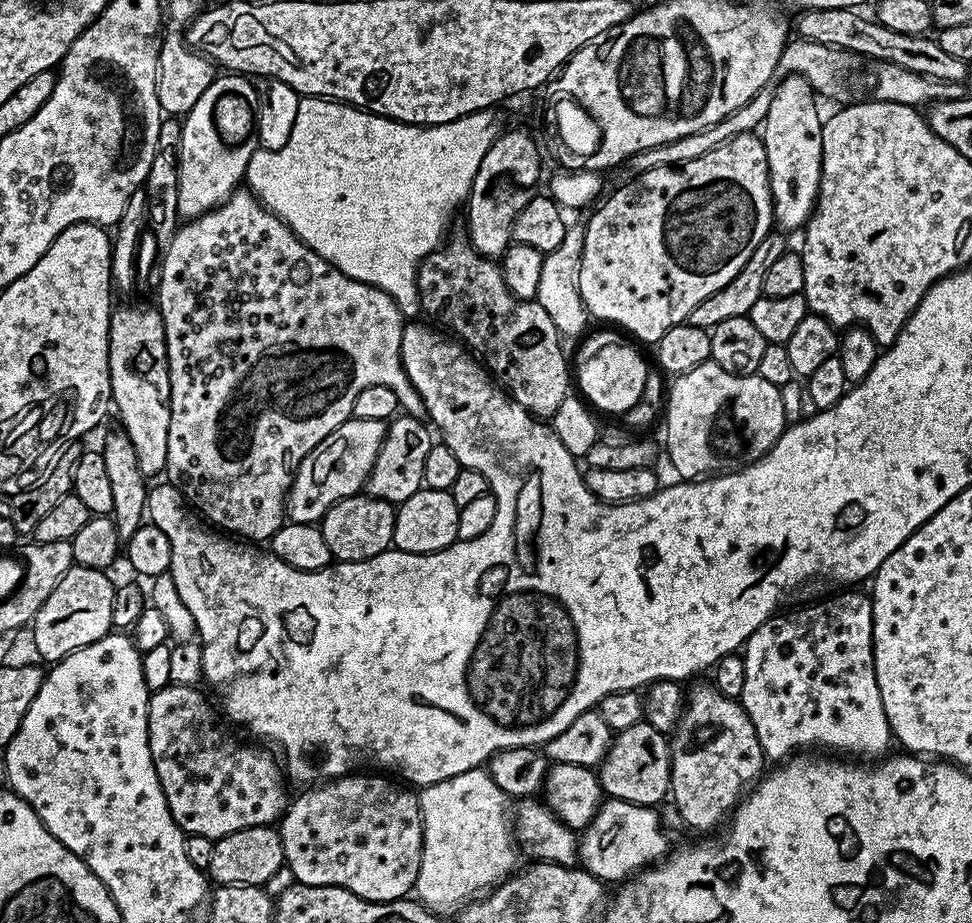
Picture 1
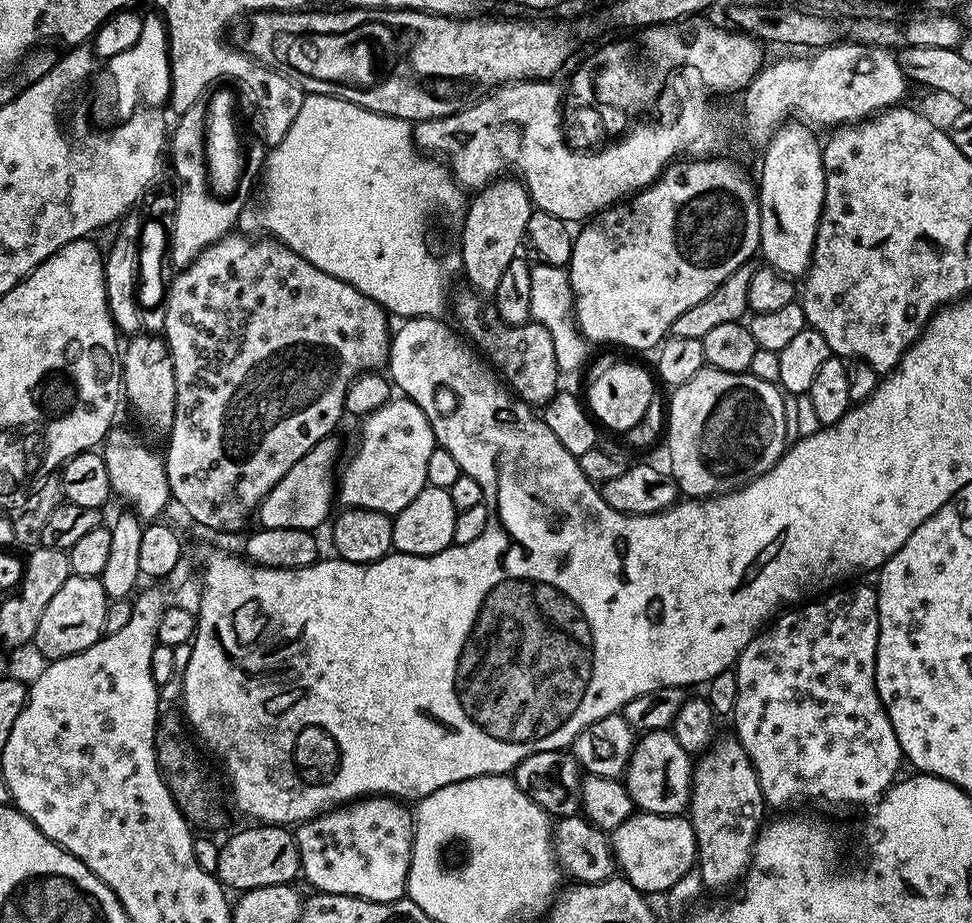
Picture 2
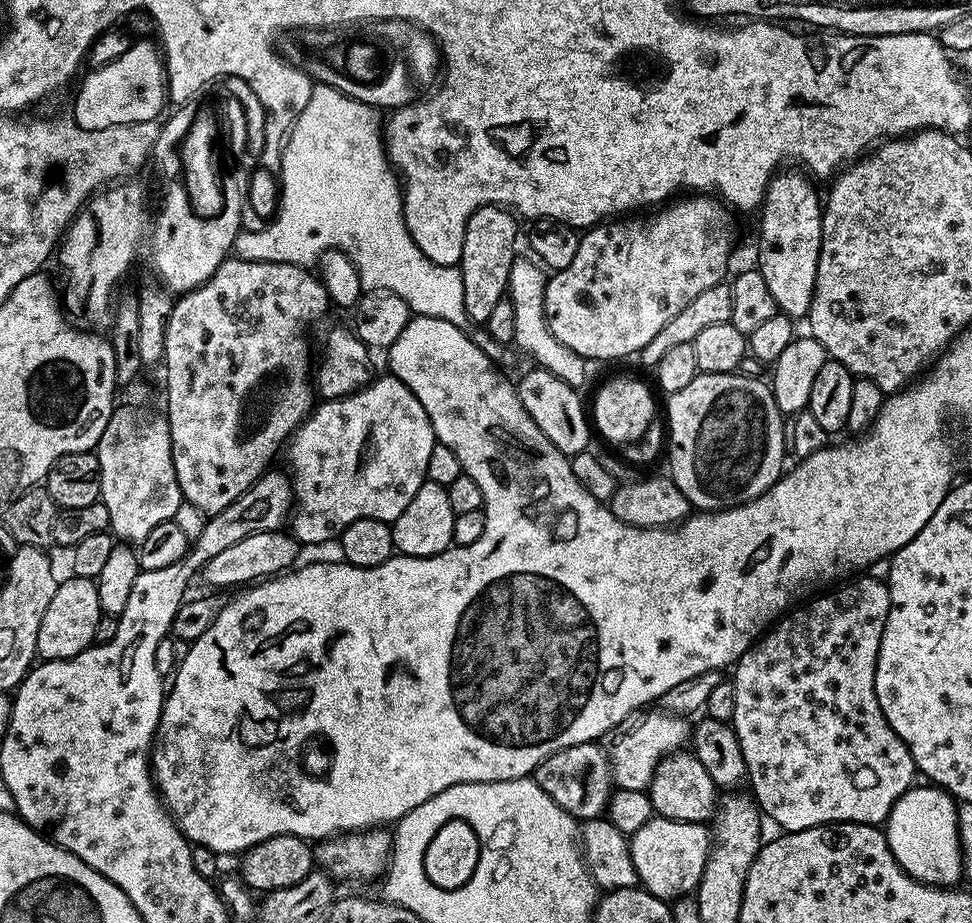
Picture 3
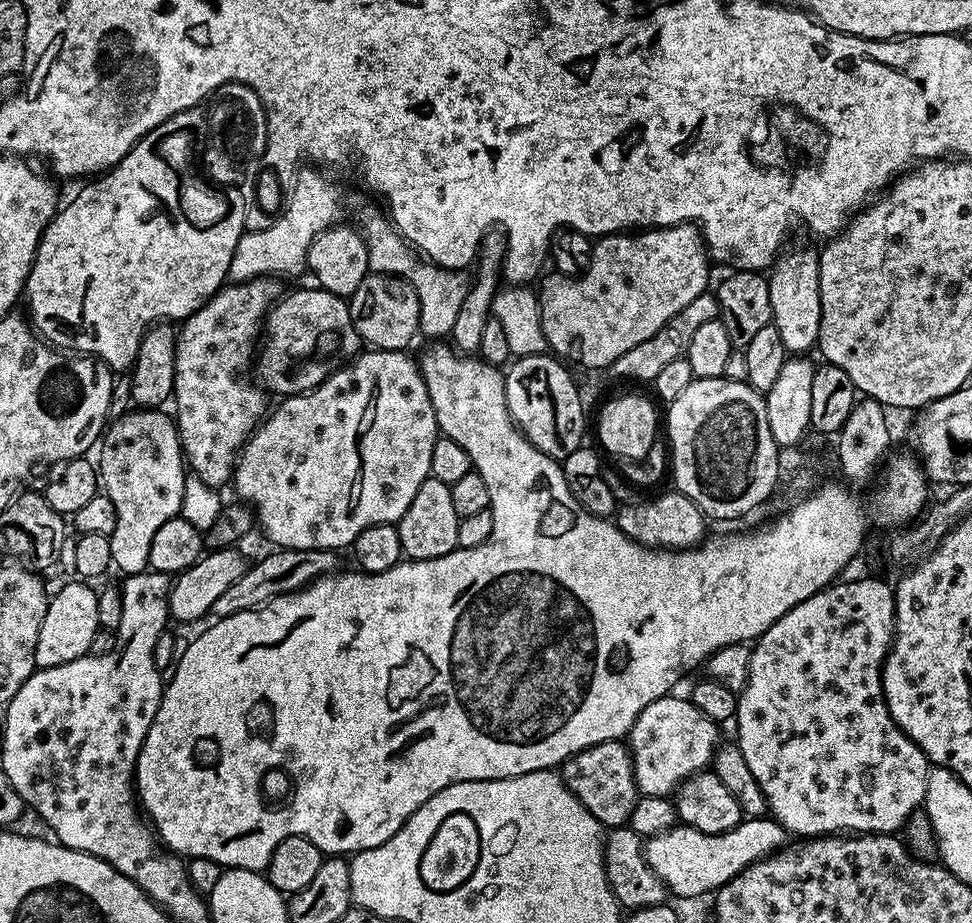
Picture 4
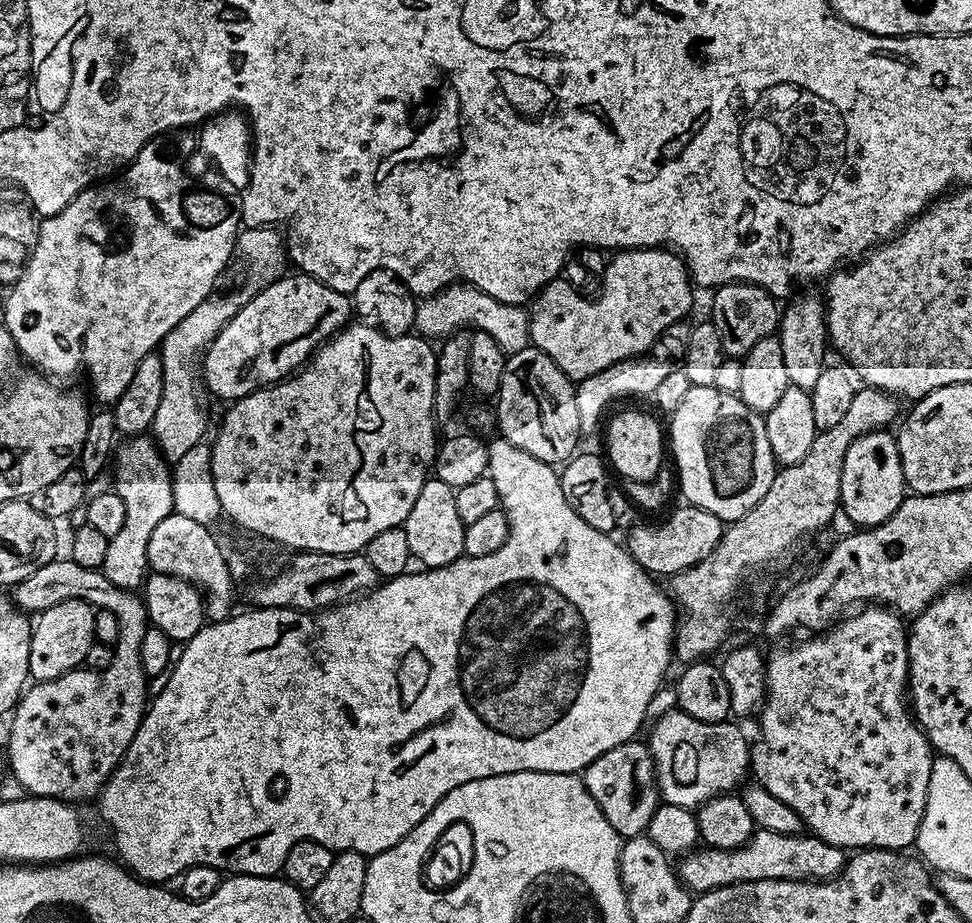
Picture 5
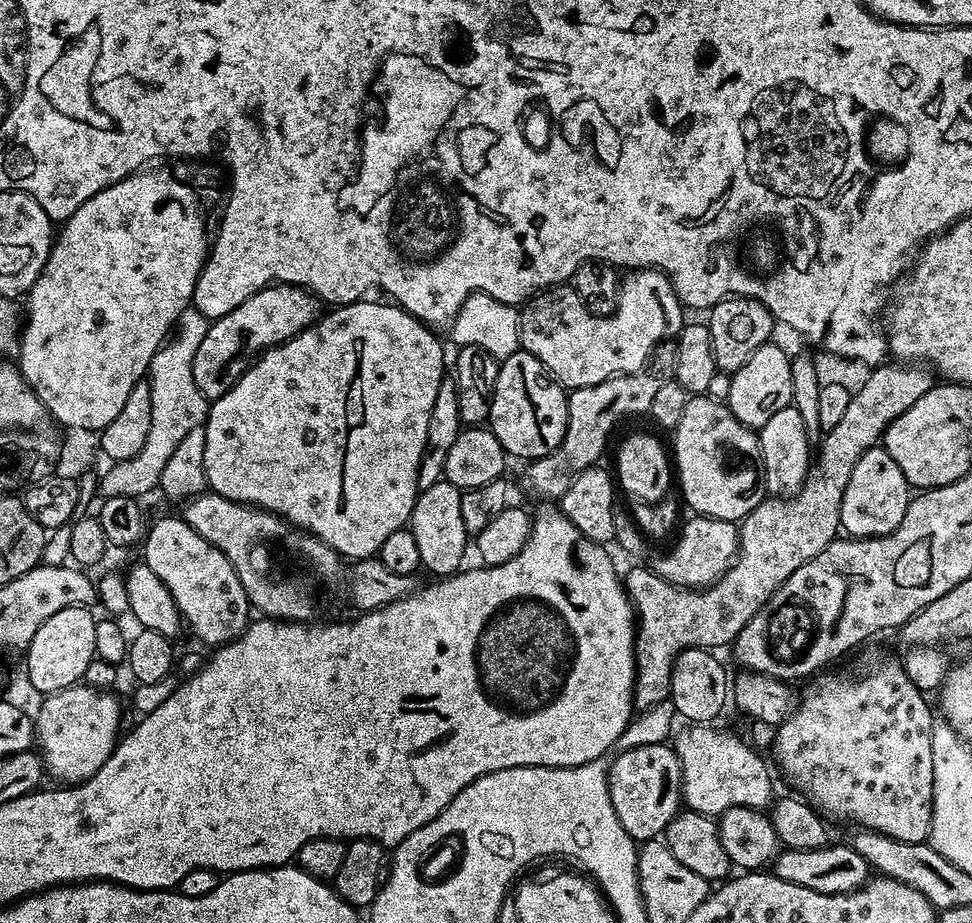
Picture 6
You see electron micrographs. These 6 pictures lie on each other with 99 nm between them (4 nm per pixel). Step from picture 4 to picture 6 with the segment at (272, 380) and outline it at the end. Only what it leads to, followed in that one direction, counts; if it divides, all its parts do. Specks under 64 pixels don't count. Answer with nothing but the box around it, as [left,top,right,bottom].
[192,282,322,402]

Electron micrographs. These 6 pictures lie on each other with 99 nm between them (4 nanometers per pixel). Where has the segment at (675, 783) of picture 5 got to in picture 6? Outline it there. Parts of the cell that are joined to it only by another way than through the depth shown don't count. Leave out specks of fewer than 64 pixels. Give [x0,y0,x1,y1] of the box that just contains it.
[674,724,773,818]

